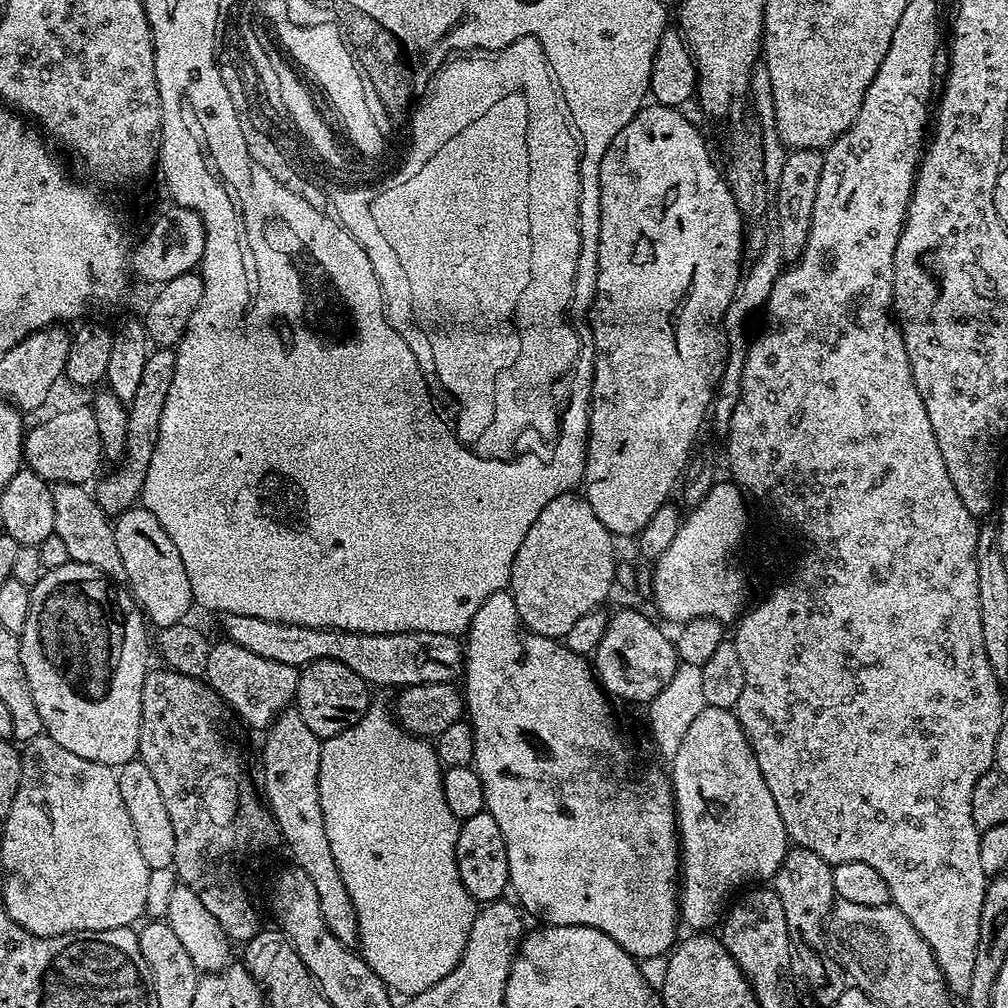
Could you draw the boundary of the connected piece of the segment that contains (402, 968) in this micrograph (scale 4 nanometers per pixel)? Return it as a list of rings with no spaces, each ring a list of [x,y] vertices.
[[[369,707],[364,717],[354,726],[342,730],[342,734],[334,734],[320,745],[322,758],[320,759],[320,801],[322,802],[322,814],[326,818],[326,838],[330,838],[330,850],[334,854],[334,862],[338,862],[338,870],[342,874],[342,882],[346,882],[346,890],[350,890],[350,898],[354,900],[354,910],[358,914],[358,930],[360,939],[358,941],[359,951],[364,961],[382,978],[382,982],[393,993],[401,997],[411,998],[430,990],[462,958],[462,950],[466,950],[466,938],[470,938],[470,926],[474,926],[474,918],[478,911],[477,901],[462,886],[462,878],[458,874],[458,862],[456,861],[456,843],[460,833],[461,821],[450,814],[450,806],[446,806],[446,794],[442,794],[442,765],[436,754],[435,747],[427,739],[413,736],[403,731],[396,723],[393,713],[384,708]]]

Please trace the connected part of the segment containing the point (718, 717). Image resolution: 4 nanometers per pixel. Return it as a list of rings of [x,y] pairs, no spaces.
[[[704,707],[686,730],[676,756],[670,760],[670,766],[680,838],[678,916],[692,927],[689,929],[708,930],[716,919],[716,923],[721,919],[722,909],[729,903],[728,895],[735,888],[743,889],[753,882],[768,882],[775,877],[790,847],[788,831],[782,822],[782,814],[778,814],[778,806],[774,806],[770,786],[766,786],[766,778],[762,778],[762,770],[758,770],[758,758],[754,758],[754,750],[735,711]]]

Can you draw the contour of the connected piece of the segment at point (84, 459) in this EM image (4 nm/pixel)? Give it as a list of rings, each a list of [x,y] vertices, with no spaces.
[[[91,407],[68,408],[42,421],[37,428],[29,427],[24,437],[23,463],[44,480],[87,485],[101,471],[102,465],[98,424]]]

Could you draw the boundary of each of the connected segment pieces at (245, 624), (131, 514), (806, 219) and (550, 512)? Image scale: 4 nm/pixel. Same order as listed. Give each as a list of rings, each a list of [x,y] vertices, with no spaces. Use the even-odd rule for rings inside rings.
[[[227,614],[223,617],[224,633],[227,639],[232,640],[238,646],[246,646],[246,650],[254,650],[254,654],[262,654],[262,658],[270,658],[278,662],[286,662],[303,666],[311,662],[311,660],[341,660],[346,666],[350,666],[350,670],[354,670],[354,674],[358,674],[363,680],[367,680],[369,685],[385,684],[391,690],[399,690],[407,688],[410,684],[450,684],[461,679],[464,670],[464,644],[459,635],[451,636],[450,634],[442,634],[441,632],[395,632],[394,634],[362,634],[361,632],[339,632],[337,628],[311,628],[305,624],[283,624],[282,622],[270,622],[266,618],[254,618],[250,614]]]
[[[133,506],[115,517],[112,529],[122,566],[126,566],[124,580],[145,617],[153,625],[156,623],[157,629],[181,623],[187,617],[184,615],[194,608],[192,587],[190,578],[186,578],[186,566],[182,566],[182,554],[170,542],[170,534],[162,530],[162,522],[148,508]]]
[[[793,148],[782,162],[782,178],[774,185],[775,235],[780,237],[780,249],[785,265],[791,266],[804,253],[806,238],[810,238],[810,222],[814,218],[814,198],[818,195],[818,178],[822,178],[824,153],[818,148]]]
[[[575,491],[564,492],[546,507],[526,530],[512,563],[510,591],[521,625],[539,636],[564,638],[578,618],[604,603],[616,580],[616,548],[612,533],[598,522],[598,514]]]

